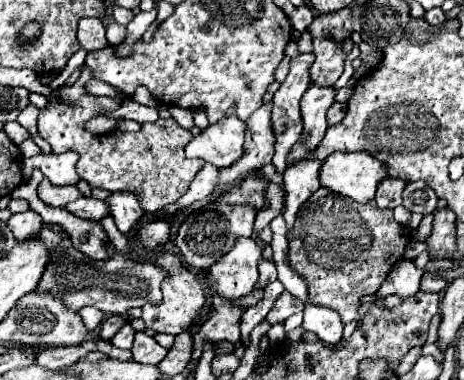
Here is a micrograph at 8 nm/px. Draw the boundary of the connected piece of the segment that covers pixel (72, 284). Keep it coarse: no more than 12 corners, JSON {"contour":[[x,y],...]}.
{"contour":[[48,224],[38,290],[70,310],[126,314],[162,300],[166,274],[122,254],[92,262]]}

